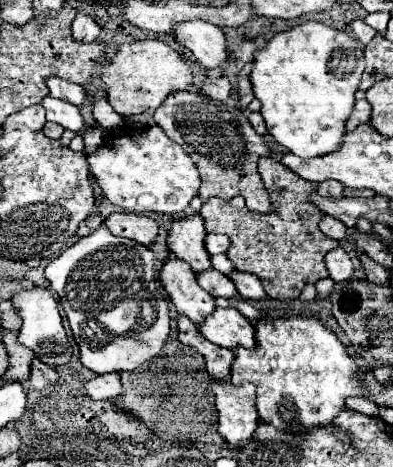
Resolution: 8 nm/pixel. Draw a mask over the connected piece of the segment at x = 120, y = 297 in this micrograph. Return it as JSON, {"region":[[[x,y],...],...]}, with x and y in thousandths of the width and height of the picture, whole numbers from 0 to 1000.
{"region":[[[267,480],[170,531],[155,548],[115,570],[115,591],[130,617],[145,625],[150,647],[165,660],[170,685],[186,707],[186,724],[201,741],[201,771],[242,801],[328,797],[354,788],[379,767],[399,762],[430,719],[430,664],[425,647],[399,612],[394,548],[374,527],[359,527],[328,510],[288,505]]]}

